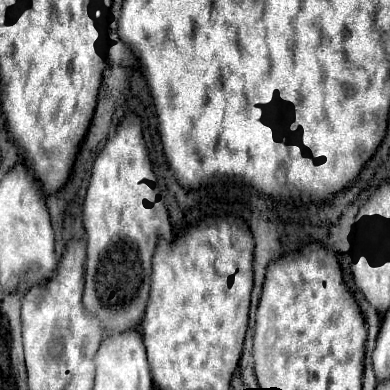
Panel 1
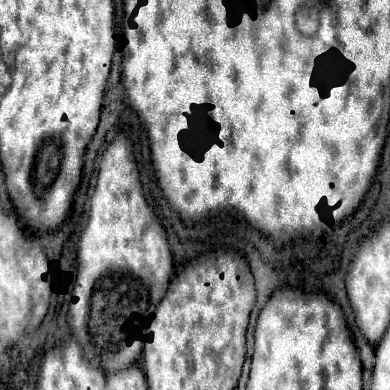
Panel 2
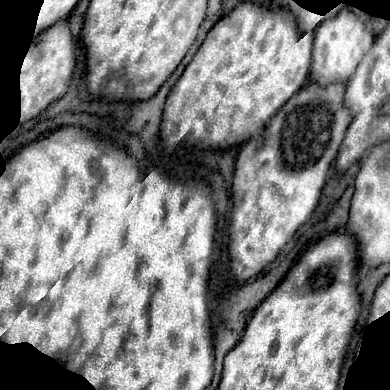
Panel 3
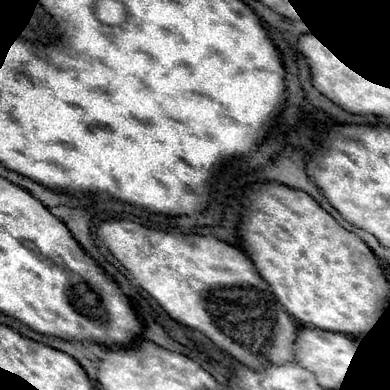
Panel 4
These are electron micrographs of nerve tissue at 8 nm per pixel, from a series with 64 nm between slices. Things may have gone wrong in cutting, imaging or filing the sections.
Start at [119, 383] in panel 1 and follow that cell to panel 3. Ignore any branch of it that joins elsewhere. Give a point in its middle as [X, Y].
[340, 42]

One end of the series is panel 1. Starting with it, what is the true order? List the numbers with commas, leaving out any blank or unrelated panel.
1, 3, 4, 2

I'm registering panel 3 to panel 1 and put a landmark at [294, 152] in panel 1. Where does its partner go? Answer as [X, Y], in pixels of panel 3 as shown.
[84, 200]

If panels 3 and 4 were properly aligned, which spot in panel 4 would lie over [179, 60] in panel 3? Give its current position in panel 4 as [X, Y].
[334, 207]

